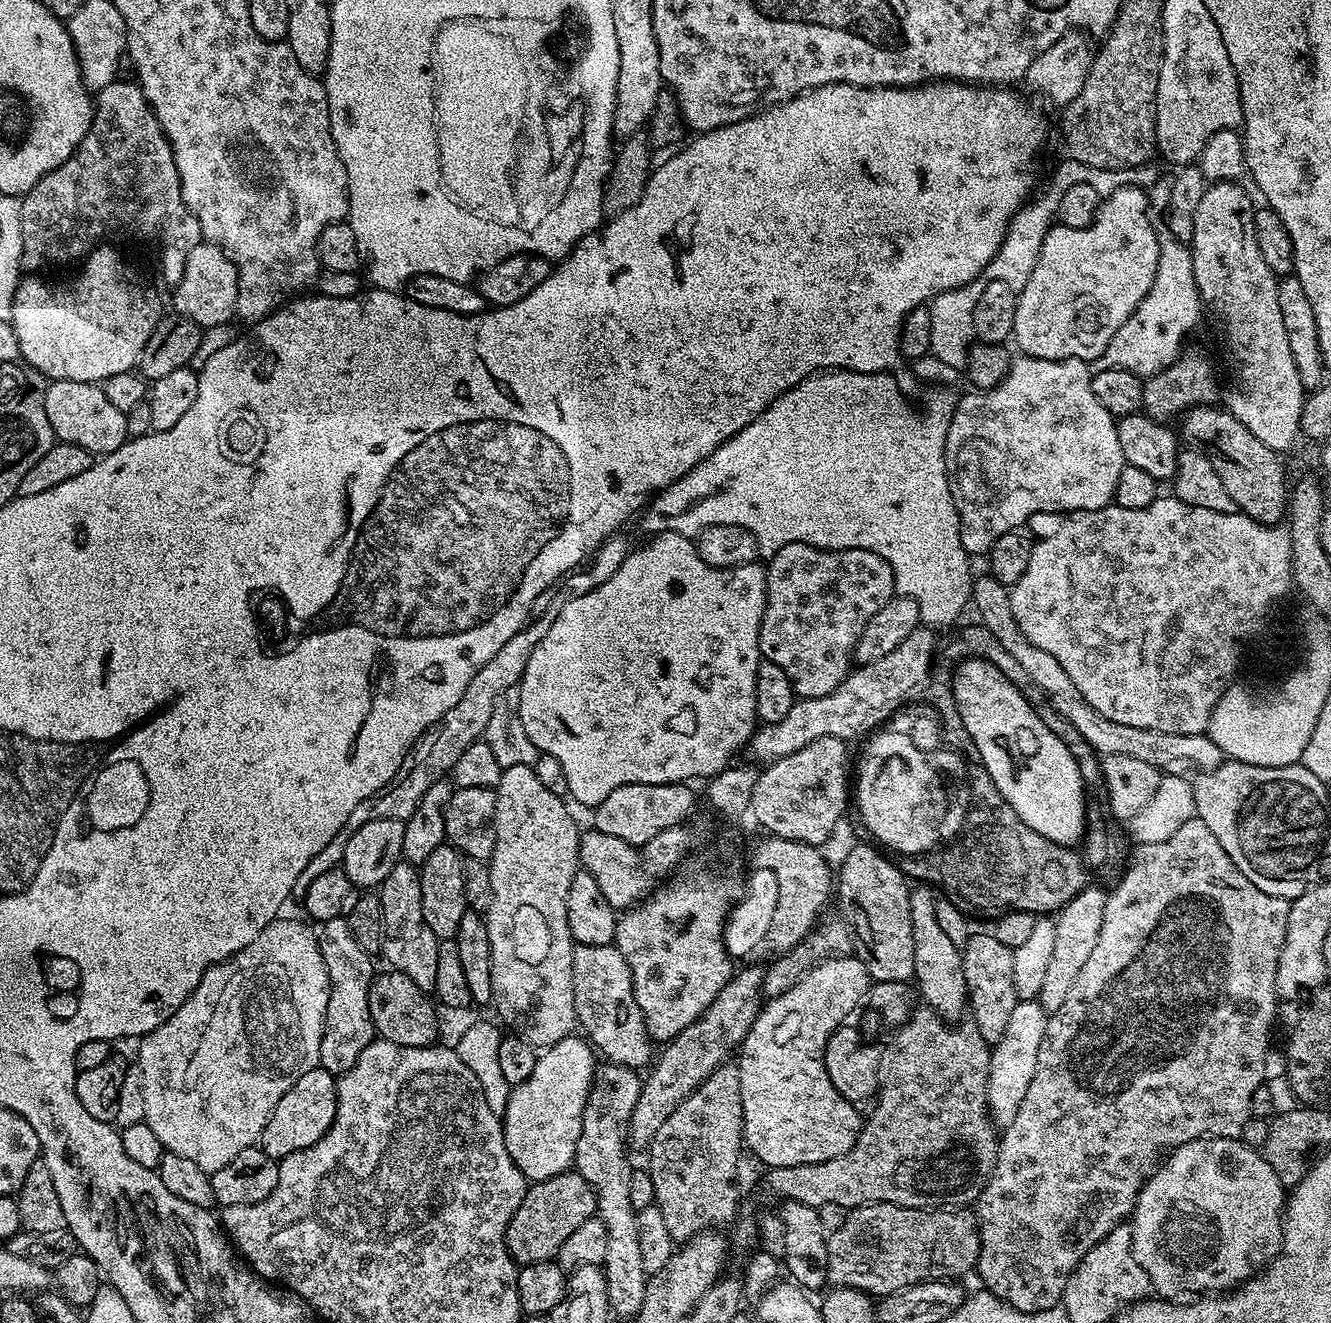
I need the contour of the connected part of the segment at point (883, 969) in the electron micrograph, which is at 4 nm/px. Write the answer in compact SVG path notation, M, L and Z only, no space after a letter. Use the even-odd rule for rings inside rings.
M868 844L854 845L845 854L840 872L838 868L839 911L852 930L855 955L866 966L869 977L873 981L908 982L916 975L914 926L910 926L910 884L899 867L883 856L885 853L879 847Z

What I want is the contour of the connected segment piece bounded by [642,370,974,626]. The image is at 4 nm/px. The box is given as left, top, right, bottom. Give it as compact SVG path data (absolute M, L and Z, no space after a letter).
M829 370L827 372L817 372L814 376L807 376L801 384L795 384L790 390L786 390L780 397L772 403L766 410L762 410L762 414L758 414L758 418L754 418L754 422L750 422L750 426L746 426L738 434L734 434L734 438L730 438L726 442L722 442L722 446L718 446L718 450L714 450L714 454L710 454L702 462L698 462L698 466L690 469L686 475L675 480L668 488L663 488L657 492L655 496L649 499L646 507L643 509L644 528L648 534L659 534L661 532L673 532L674 534L682 534L689 538L695 538L700 535L702 530L706 530L712 524L729 524L730 526L742 526L746 530L750 530L750 534L754 534L756 546L759 555L764 558L770 558L778 550L782 550L782 546L790 546L791 544L809 544L815 548L829 548L830 550L846 550L847 548L857 548L858 550L870 550L874 554L878 554L890 566L890 570L894 574L894 582L896 583L896 592L914 602L920 604L920 618L925 625L937 626L936 624L952 624L964 612L964 607L969 607L972 599L972 582L974 572L968 569L968 560L970 560L969 552L962 546L962 538L960 537L960 519L956 513L954 506L954 498L950 490L950 482L948 481L948 467L946 466L946 458L944 451L946 450L946 434L948 433L948 424L952 420L952 413L956 410L957 393L952 393L953 389L948 386L936 386L931 389L933 392L924 400L924 413L919 416L914 409L911 408L909 401L899 392L896 385L896 376L885 374L883 372L845 372L843 370Z

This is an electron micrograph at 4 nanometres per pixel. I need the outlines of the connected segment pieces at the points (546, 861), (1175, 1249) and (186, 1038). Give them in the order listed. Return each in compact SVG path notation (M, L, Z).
M530 764L526 766L510 766L504 769L502 778L496 783L496 817L494 818L494 830L496 831L496 841L494 842L494 854L491 860L487 861L490 870L490 906L486 913L486 921L489 928L490 938L490 983L493 987L491 1007L496 1007L496 1012L500 1015L501 1025L509 1024L511 1031L518 1038L526 1041L531 1048L543 1050L552 1048L562 1038L573 1035L577 1031L576 1007L574 1006L574 990L572 989L572 950L574 941L570 934L570 926L566 918L566 894L570 894L570 882L574 882L574 874L581 871L580 866L580 838L582 828L576 825L576 820L572 817L572 812L567 808L565 797L558 794L550 794L546 786L538 779L538 774Z
M1214 1138L1213 1140L1195 1140L1179 1144L1167 1153L1166 1159L1157 1167L1156 1171L1148 1177L1148 1181L1142 1186L1142 1190L1136 1199L1136 1208L1130 1217L1132 1229L1132 1253L1146 1270L1150 1278L1155 1295L1160 1298L1184 1298L1187 1292L1192 1294L1223 1294L1229 1290L1235 1290L1245 1280L1252 1279L1257 1271L1263 1269L1271 1261L1272 1257L1282 1247L1282 1217L1286 1211L1286 1186L1274 1174L1270 1162L1266 1162L1263 1155L1257 1149L1247 1148L1239 1139Z
M277 918L273 920L250 946L246 946L238 954L234 954L228 960L223 960L221 964L212 964L202 974L202 982L162 1022L162 1026L155 1028L150 1034L146 1034L139 1041L140 1060L138 1066L142 1070L142 1095L146 1101L144 1111L144 1123L154 1130L158 1142L162 1142L165 1152L182 1154L182 1158L190 1158L197 1166L202 1166L209 1174L222 1170L226 1162L232 1161L236 1155L242 1154L242 1150L253 1147L259 1141L262 1130L266 1130L266 1122L270 1122L270 1114L274 1114L274 1106L282 1102L282 1094L302 1078L310 1070L320 1067L320 1051L322 1050L322 1034L324 1033L324 1023L326 1022L326 1006L330 1002L330 974L326 970L326 962L322 958L320 942L315 931L312 932L300 920L284 920Z

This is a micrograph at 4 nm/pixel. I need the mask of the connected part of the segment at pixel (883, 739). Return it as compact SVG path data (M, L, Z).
M875 733L871 740L868 752L866 748L863 753L865 756L860 764L860 777L857 780L855 777L854 780L854 804L860 807L861 818L864 819L865 826L872 831L871 839L881 840L876 842L885 849L893 848L896 852L904 852L900 854L930 852L951 841L965 827L965 813L970 807L970 788L966 783L963 762L944 748L931 753L916 749L908 738L898 734L879 736Z

